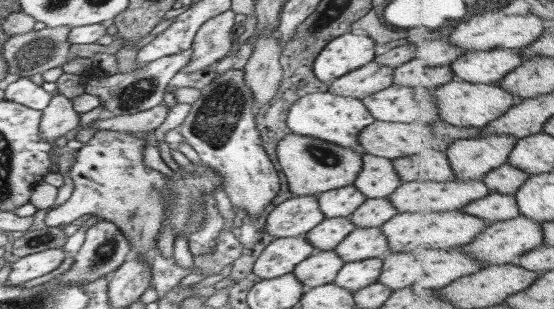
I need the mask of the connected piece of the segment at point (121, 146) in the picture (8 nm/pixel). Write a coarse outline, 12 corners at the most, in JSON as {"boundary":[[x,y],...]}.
{"boundary":[[95,131],[76,150],[64,227],[106,218],[148,262],[165,199],[145,139]]}

